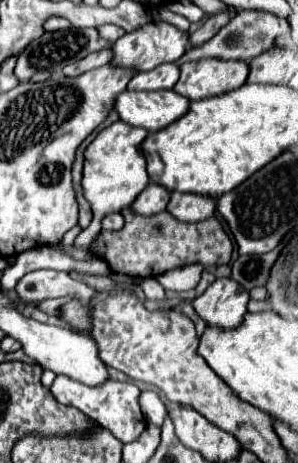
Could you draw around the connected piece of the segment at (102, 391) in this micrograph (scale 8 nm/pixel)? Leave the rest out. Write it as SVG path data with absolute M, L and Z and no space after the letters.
M62 374L62 376L56 376L56 380L52 384L52 394L60 404L76 406L78 410L82 410L86 416L96 420L102 428L106 428L114 438L124 444L138 439L138 434L142 434L142 430L146 428L146 418L138 406L140 390L138 390L138 386L134 386L130 382L118 382L118 380L110 378L100 386L86 386L78 380Z

